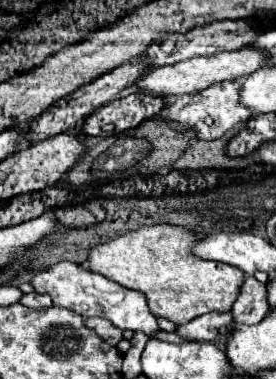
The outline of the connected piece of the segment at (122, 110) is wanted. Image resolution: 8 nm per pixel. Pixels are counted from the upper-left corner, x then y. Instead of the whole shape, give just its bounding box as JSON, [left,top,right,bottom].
[82,93,166,135]

